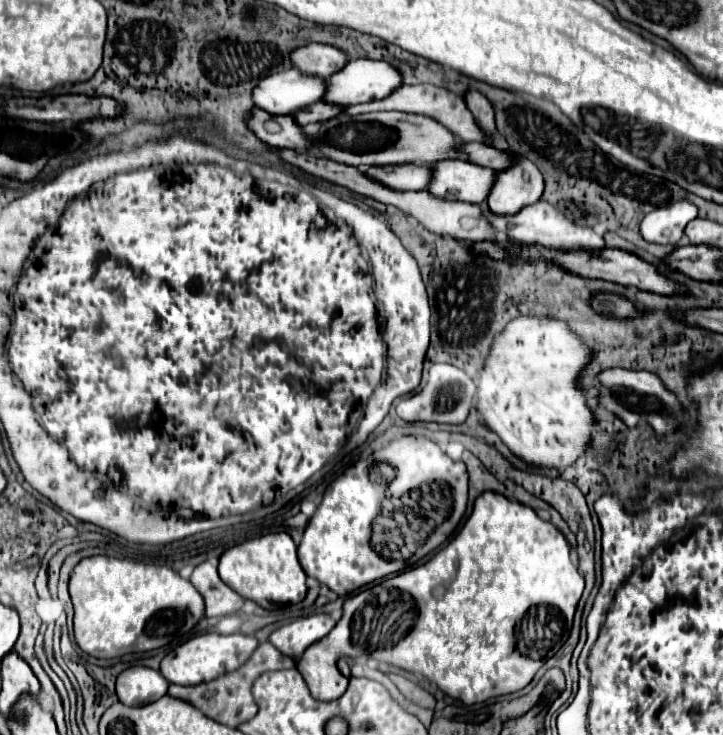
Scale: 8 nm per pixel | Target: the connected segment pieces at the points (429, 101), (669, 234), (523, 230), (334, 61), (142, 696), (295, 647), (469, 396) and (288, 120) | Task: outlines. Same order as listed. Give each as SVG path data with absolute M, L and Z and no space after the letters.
M418 84L418 86L398 86L390 96L384 100L374 100L368 104L356 104L356 106L346 106L344 112L354 116L354 114L364 114L364 112L376 112L376 110L398 110L398 112L412 112L412 114L424 114L442 126L446 126L454 136L458 136L462 142L484 142L484 136L480 128L476 126L472 114L468 112L468 106L462 98L456 94L448 92L446 88L432 86L432 84Z
M688 200L656 208L640 222L640 234L646 242L654 244L678 244L684 228L690 220L698 216L698 208L692 206Z
M546 202L524 206L516 214L494 214L490 208L482 204L482 216L486 216L486 220L492 224L496 232L504 232L508 238L520 244L542 244L542 246L560 248L560 250L568 250L568 248L600 250L604 248L604 238L598 236L592 228L578 226L576 222L568 220L568 216L560 216L560 212L556 212L556 208L552 208L552 204L546 204Z
M308 44L296 48L290 52L290 60L306 76L318 76L322 80L328 80L328 76L336 74L346 64L344 52L328 44Z
M146 666L126 668L116 680L116 694L126 706L142 706L162 698L168 690L164 676Z
M314 614L314 616L298 618L278 630L274 630L270 636L270 642L282 654L298 658L304 652L304 648L308 648L312 642L320 640L334 626L336 626L336 620L330 614Z
M434 364L430 370L430 382L420 392L398 400L396 412L406 422L462 424L468 418L474 396L476 396L476 384L464 370L452 364Z
M252 108L246 124L268 146L292 148L292 150L310 148L310 142L306 140L306 136L302 134L292 116L274 116L260 108Z

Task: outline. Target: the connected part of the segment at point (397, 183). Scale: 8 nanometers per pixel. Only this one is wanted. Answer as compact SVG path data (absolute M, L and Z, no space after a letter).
M400 164L400 166L384 166L384 168L368 168L368 178L394 188L398 192L410 192L410 190L424 190L430 180L430 168L428 166L416 166L416 164Z

